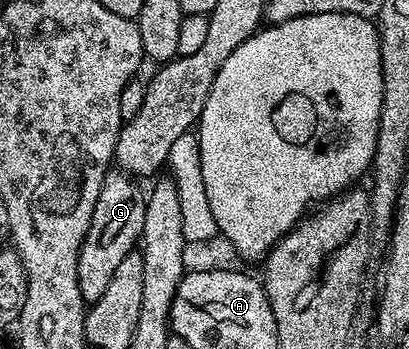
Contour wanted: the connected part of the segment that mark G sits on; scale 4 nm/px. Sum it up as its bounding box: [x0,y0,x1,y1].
[76,170,146,305]

